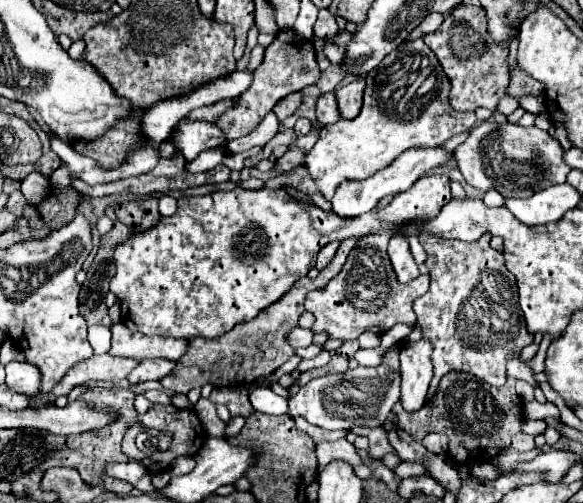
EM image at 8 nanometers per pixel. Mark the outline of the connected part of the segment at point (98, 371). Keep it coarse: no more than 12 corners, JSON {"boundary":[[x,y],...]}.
{"boundary":[[92,355],[50,391],[54,401],[88,381],[118,383],[140,359]]}

